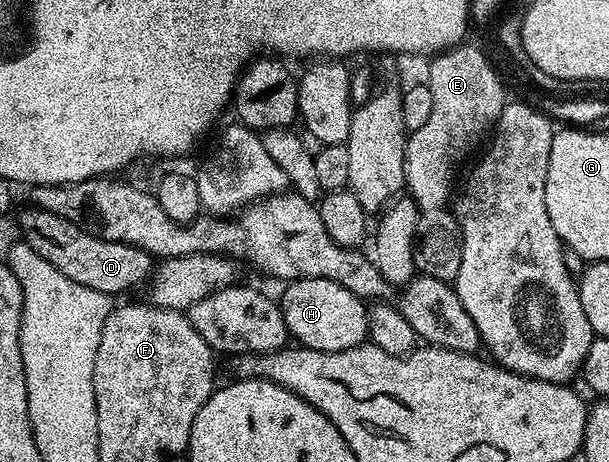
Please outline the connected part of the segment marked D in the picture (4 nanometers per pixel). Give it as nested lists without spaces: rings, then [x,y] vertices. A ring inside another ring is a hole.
[[[33,207],[26,210],[18,217],[18,229],[22,232],[21,240],[40,259],[48,259],[56,271],[68,275],[76,283],[84,287],[92,287],[92,291],[109,293],[126,293],[137,285],[145,286],[151,280],[152,270],[155,268],[155,258],[143,249],[132,247],[128,243],[105,241],[72,223],[68,219],[60,219],[60,215],[52,215],[52,211],[44,211]]]

